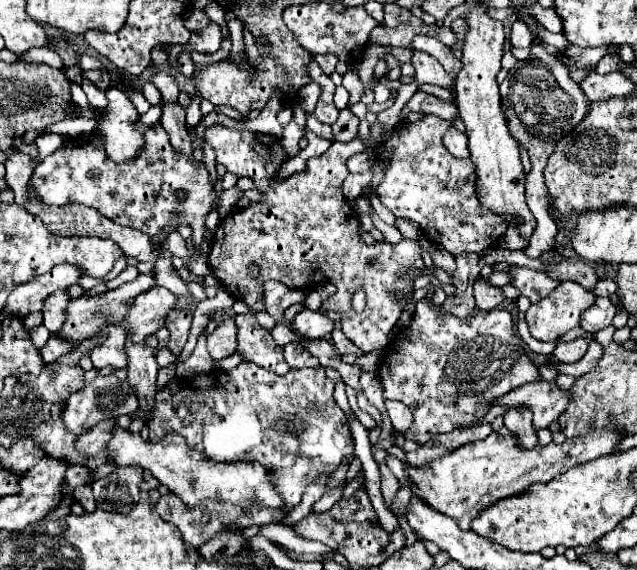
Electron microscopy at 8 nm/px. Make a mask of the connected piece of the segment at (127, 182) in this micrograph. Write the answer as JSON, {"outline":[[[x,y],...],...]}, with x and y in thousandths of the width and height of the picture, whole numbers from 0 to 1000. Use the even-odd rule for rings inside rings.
{"outline":[[[253,219],[237,223],[228,240],[234,240],[234,254],[228,254],[228,268],[221,272],[221,279],[215,275],[209,289],[184,289],[165,279],[165,268],[159,261],[159,240],[152,240],[152,230],[105,244],[83,272],[71,275],[55,293],[49,307],[49,332],[71,360],[130,356],[152,367],[177,391],[209,398],[231,409],[234,416],[243,416],[250,409],[265,412],[284,395],[297,395],[303,405],[303,447],[294,465],[300,479],[322,486],[331,479],[331,465],[325,447],[309,444],[316,444],[316,426],[322,423],[325,409],[322,384],[341,349],[328,300],[319,282],[306,282],[300,272],[278,268],[268,258],[265,240],[259,226],[253,226]],[[140,300],[152,300],[159,304],[159,311],[146,318],[140,314]],[[281,335],[290,339],[287,353],[278,346]]]}

